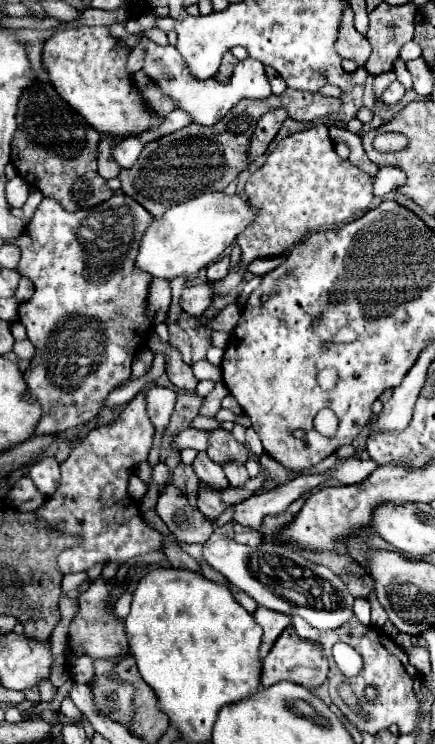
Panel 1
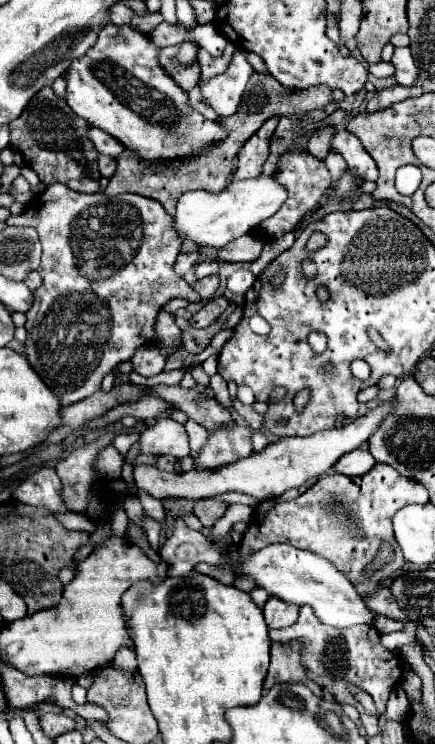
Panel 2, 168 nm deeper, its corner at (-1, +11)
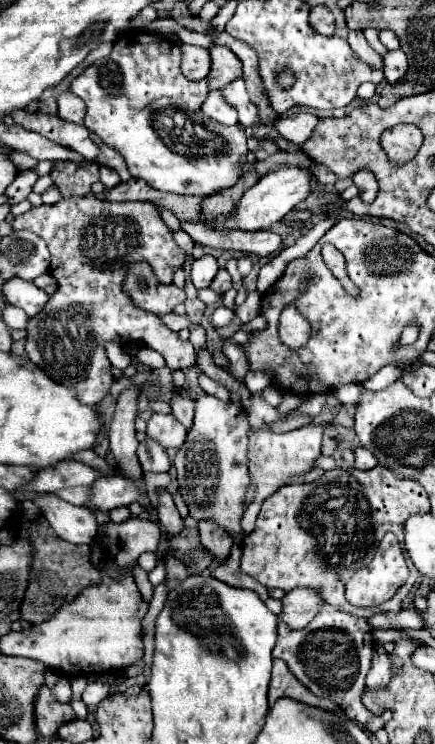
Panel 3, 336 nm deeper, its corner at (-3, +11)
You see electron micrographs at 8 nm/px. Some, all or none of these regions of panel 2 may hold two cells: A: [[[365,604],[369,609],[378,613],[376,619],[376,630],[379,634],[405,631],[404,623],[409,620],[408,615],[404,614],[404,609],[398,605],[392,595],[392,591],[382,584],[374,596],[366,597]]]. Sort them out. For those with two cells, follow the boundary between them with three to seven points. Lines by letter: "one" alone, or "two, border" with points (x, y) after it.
A: two, border (378, 615), (388, 616), (403, 624)

